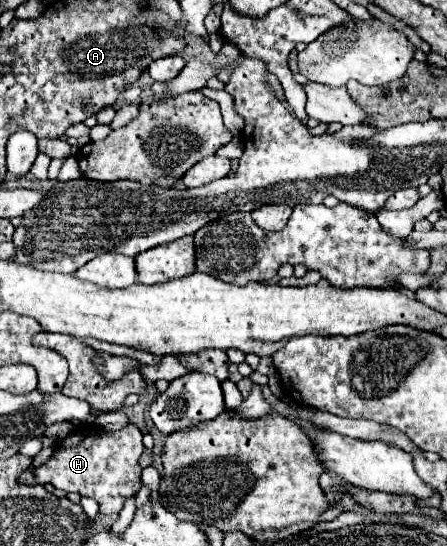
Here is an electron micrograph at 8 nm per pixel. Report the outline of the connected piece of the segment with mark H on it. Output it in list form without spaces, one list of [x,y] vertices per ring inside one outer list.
[[[128,424],[126,428],[118,432],[108,432],[92,426],[80,426],[72,434],[68,434],[64,440],[60,440],[54,448],[54,454],[40,466],[26,468],[18,484],[54,484],[54,488],[62,488],[66,492],[78,492],[80,496],[94,498],[100,506],[102,516],[118,514],[124,506],[124,502],[134,496],[140,490],[140,472],[138,458],[142,454],[142,432]]]

